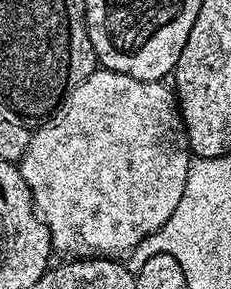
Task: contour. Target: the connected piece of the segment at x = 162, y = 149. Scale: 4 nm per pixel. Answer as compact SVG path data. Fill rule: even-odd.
M100 67L95 73L91 73L78 87L74 87L60 103L59 109L51 114L43 122L39 130L33 132L32 142L26 151L26 155L18 162L18 168L22 179L32 192L32 203L36 207L40 220L50 231L53 250L57 254L68 253L69 258L83 259L86 257L111 257L119 258L132 252L134 246L142 243L154 231L158 231L174 215L174 207L182 199L182 191L186 191L186 175L188 174L188 163L190 150L188 148L188 136L184 130L184 121L180 118L180 106L176 94L171 88L167 89L164 81L139 81L130 75L115 73L109 69Z

